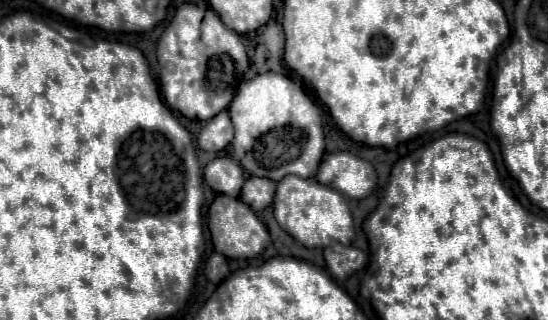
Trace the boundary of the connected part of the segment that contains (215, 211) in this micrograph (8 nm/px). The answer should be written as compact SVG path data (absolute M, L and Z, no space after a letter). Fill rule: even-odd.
M217 195L215 201L211 203L207 227L209 227L215 251L229 259L253 259L269 243L269 231L257 219L257 215L251 211L251 207L247 203L241 203L239 199L227 197L227 195Z

